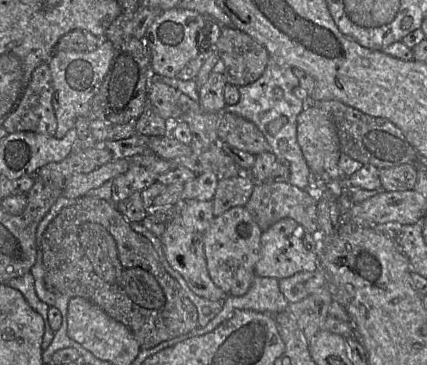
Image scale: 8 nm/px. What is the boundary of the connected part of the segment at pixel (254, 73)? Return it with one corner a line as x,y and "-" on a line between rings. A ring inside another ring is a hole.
234,26
222,27
215,49
224,62
227,83
237,87
258,80
270,58
265,47

